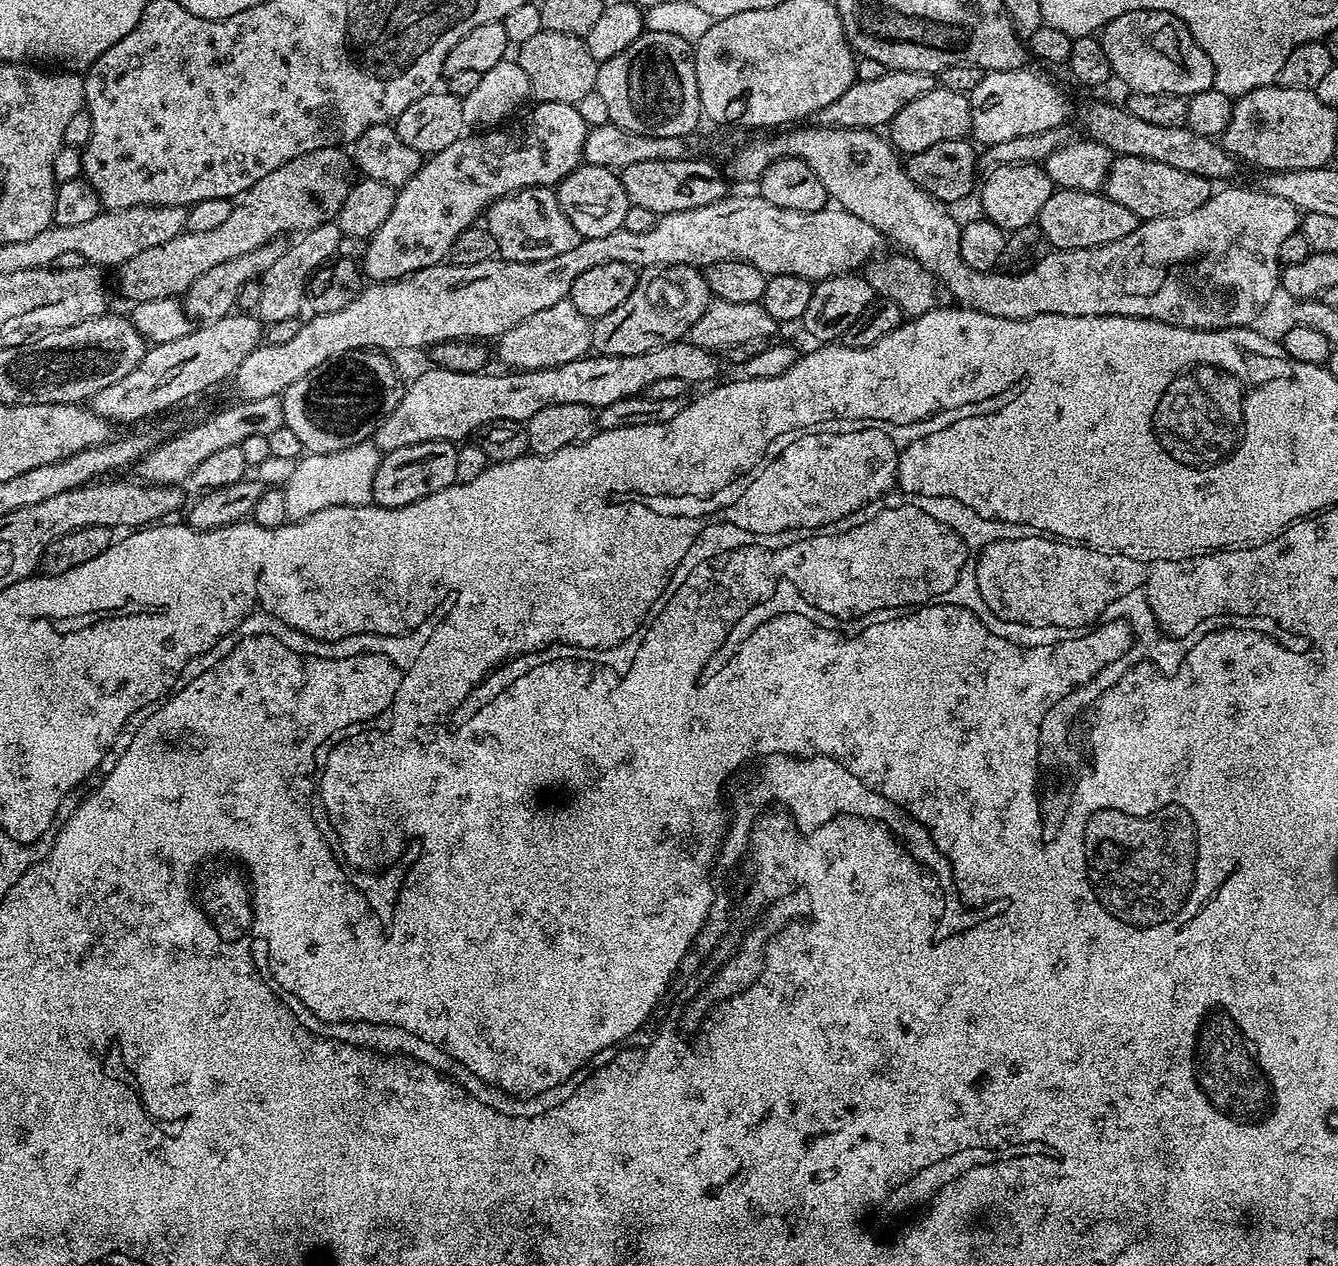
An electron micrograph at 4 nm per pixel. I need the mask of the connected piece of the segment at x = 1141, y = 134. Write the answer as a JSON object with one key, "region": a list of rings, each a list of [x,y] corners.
{"region":[[[1088,104],[1080,112],[1080,124],[1088,131],[1085,132],[1087,139],[1098,141],[1116,156],[1137,156],[1166,162],[1166,166],[1174,166],[1174,170],[1186,170],[1213,182],[1234,175],[1238,167],[1236,157],[1231,156],[1213,137],[1198,134],[1186,126],[1153,126],[1151,122],[1142,122],[1142,118],[1134,118],[1134,114],[1130,114],[1124,106],[1115,108],[1112,104]]]}

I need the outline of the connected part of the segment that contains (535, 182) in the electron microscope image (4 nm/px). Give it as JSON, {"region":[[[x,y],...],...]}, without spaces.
{"region":[[[536,102],[533,105],[532,109],[529,107],[523,114],[517,115],[515,119],[505,123],[503,126],[497,126],[491,130],[484,130],[479,134],[465,134],[461,136],[458,142],[450,142],[450,146],[446,146],[446,150],[438,150],[437,152],[431,153],[421,163],[419,170],[397,191],[394,210],[390,210],[390,214],[386,217],[386,222],[382,222],[382,226],[378,226],[376,233],[367,239],[368,245],[362,257],[362,272],[369,281],[383,282],[385,280],[401,280],[403,276],[409,276],[423,268],[445,263],[446,257],[453,251],[455,240],[463,231],[475,225],[485,215],[489,204],[492,204],[498,198],[509,196],[511,192],[520,192],[524,188],[552,188],[559,184],[561,180],[567,178],[574,169],[580,167],[584,159],[584,143],[586,142],[586,134],[588,133],[589,126],[586,122],[582,122],[582,114],[578,114],[576,105],[567,104],[566,102],[546,102],[545,104]]]}

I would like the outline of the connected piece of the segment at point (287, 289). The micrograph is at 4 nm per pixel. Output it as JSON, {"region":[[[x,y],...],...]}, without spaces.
{"region":[[[329,222],[309,232],[299,233],[293,239],[296,241],[285,247],[278,262],[274,262],[274,266],[270,266],[270,270],[266,270],[259,279],[262,302],[258,302],[255,311],[261,321],[268,324],[286,322],[286,318],[297,318],[301,315],[300,311],[305,311],[308,280],[321,264],[329,263],[337,255],[340,238],[340,227],[335,222]]]}

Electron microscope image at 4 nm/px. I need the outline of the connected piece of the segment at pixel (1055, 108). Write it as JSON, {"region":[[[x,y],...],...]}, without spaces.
{"region":[[[1023,67],[1005,72],[985,72],[982,82],[974,86],[968,96],[968,105],[972,123],[970,136],[977,145],[1007,142],[1021,134],[1042,134],[1042,130],[1059,128],[1065,123],[1063,94],[1046,77],[1028,71]]]}

